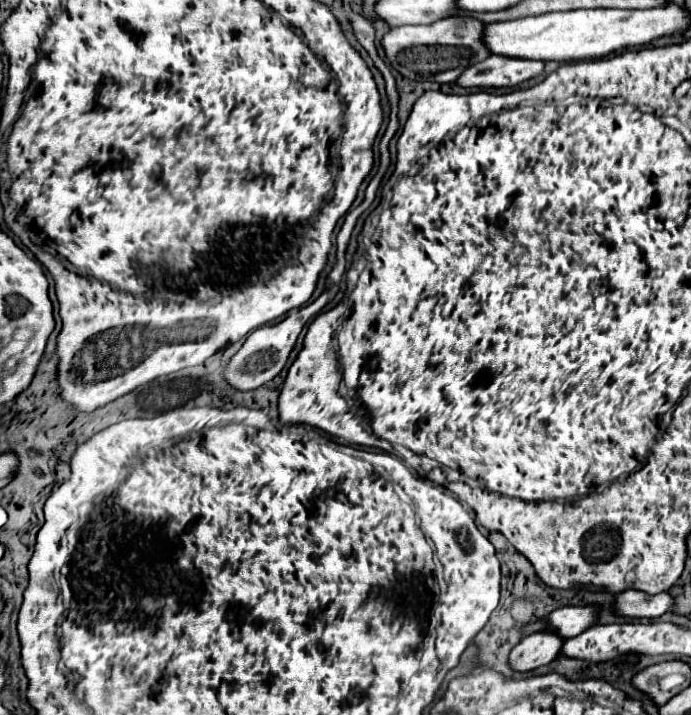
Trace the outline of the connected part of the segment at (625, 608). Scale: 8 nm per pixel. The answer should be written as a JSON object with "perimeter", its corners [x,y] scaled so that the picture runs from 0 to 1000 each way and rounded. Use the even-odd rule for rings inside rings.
{"perimeter":[[[904,825],[893,834],[893,856],[910,864],[954,864],[974,845],[977,836],[968,828],[954,828],[939,834],[936,828]]]}

